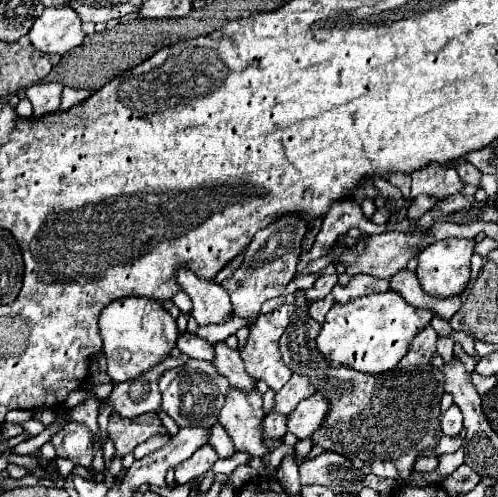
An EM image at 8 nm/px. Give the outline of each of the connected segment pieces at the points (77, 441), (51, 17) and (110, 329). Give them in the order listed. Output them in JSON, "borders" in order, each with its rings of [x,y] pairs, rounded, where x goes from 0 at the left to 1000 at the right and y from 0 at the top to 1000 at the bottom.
{"borders":[[[[161,849],[133,853],[129,865],[104,881],[104,893],[120,922],[137,922],[149,934],[161,934],[177,946],[189,946],[185,942],[185,909],[189,909],[185,889],[189,889],[185,869]]],[[[88,16],[84,32],[64,48],[56,72],[60,72],[60,85],[68,89],[72,101],[80,105],[92,105],[92,109],[133,109],[137,101],[153,97],[157,89],[165,89],[169,80],[169,64],[161,56],[161,32],[145,20],[145,16]]],[[[245,600],[221,608],[209,628],[201,628],[197,652],[205,676],[205,708],[217,728],[213,748],[229,773],[265,765],[313,736],[341,712],[357,684],[353,644],[329,624],[321,608],[301,600]]]]}

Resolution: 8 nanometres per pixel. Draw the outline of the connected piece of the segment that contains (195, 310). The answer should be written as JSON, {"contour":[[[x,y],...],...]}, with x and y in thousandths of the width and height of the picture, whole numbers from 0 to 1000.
{"contour":[[[357,543],[353,567],[361,584],[369,584],[382,604],[386,604],[386,640],[402,652],[446,652],[462,640],[466,632],[466,612],[454,592],[454,584],[426,567],[426,563],[406,563],[390,555],[386,543]]]}

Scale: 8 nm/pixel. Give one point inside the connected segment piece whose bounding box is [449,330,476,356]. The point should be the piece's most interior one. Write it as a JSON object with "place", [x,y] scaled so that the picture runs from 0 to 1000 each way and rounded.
{"place":[936,684]}

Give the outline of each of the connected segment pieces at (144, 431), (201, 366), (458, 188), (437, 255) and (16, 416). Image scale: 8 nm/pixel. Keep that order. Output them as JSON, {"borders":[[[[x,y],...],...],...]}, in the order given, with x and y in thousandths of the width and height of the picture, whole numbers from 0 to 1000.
{"borders":[[[[305,829],[269,837],[269,841],[249,841],[241,833],[225,833],[217,869],[221,869],[217,877],[233,901],[229,918],[237,918],[237,922],[261,913],[277,893],[293,889],[301,877],[337,873],[333,861],[325,857],[321,841]]],[[[378,724],[369,736],[337,744],[321,765],[325,825],[361,857],[406,857],[422,861],[438,849],[438,829],[454,805],[462,773],[450,757],[438,753],[430,732],[414,724]]],[[[863,330],[855,338],[843,338],[823,350],[827,354],[827,398],[839,390],[859,394],[908,394],[924,390],[932,378],[932,366],[920,358],[916,342],[888,330]]],[[[896,479],[847,503],[847,511],[839,515],[839,539],[835,539],[835,555],[839,555],[839,567],[847,571],[847,584],[876,600],[904,600],[904,596],[928,592],[944,567],[944,515],[952,507],[952,491],[956,491],[952,483]]],[[[20,825],[12,833],[12,849],[36,849],[36,853],[48,853],[52,845],[60,845],[68,837],[64,825]]]]}

